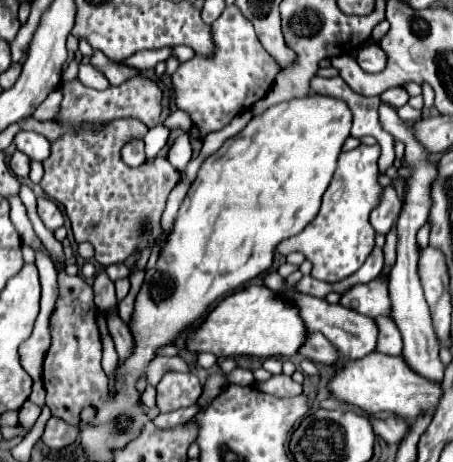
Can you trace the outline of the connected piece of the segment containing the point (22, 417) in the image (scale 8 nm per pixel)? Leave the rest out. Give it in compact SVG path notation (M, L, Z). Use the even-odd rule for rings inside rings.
M27 399L27 401L23 403L23 407L19 409L19 423L29 431L29 429L35 425L35 421L37 421L39 413L41 413L41 407Z

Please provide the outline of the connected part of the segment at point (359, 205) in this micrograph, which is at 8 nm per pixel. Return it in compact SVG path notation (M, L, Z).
M359 145L353 151L341 153L337 161L337 171L331 179L323 195L321 209L313 223L309 223L299 235L285 239L277 251L281 255L289 255L293 251L301 251L311 263L311 277L327 283L337 283L353 275L369 257L375 247L375 231L369 223L369 213L377 205L381 185L377 183L377 159L379 145Z

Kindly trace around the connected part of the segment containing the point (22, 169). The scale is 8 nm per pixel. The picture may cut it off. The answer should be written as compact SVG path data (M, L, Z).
M13 151L13 155L9 157L9 169L17 177L27 177L29 175L29 157L25 157L21 151Z

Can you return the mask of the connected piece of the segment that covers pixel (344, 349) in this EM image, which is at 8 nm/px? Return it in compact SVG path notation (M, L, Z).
M285 291L281 295L295 303L295 307L301 311L301 317L305 319L307 329L309 331L321 331L339 349L339 353L345 359L361 359L361 357L365 357L365 355L369 355L377 349L379 327L377 327L375 319L365 317L365 315L351 311L347 307L341 307L341 305L331 305L325 299L317 299L317 297L311 297L311 295L299 295L299 293L293 293L293 291Z

